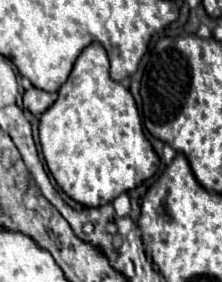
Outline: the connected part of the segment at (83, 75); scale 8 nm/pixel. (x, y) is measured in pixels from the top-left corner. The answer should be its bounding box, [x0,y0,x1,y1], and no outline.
[39,44,159,208]

